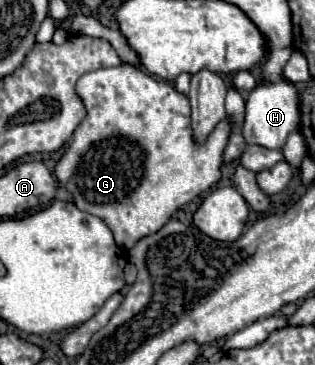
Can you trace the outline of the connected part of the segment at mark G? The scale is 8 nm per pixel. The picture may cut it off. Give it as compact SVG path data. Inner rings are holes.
M120 64L84 74L76 82L76 94L88 114L76 128L68 150L58 160L54 176L58 184L70 192L76 208L102 218L110 226L114 240L122 250L130 250L144 236L158 232L180 206L192 202L200 192L206 192L214 182L218 182L230 124L220 122L204 144L196 144L192 140L188 98L182 96L174 84L158 80L136 66ZM138 170L140 178L138 184L134 184Z

